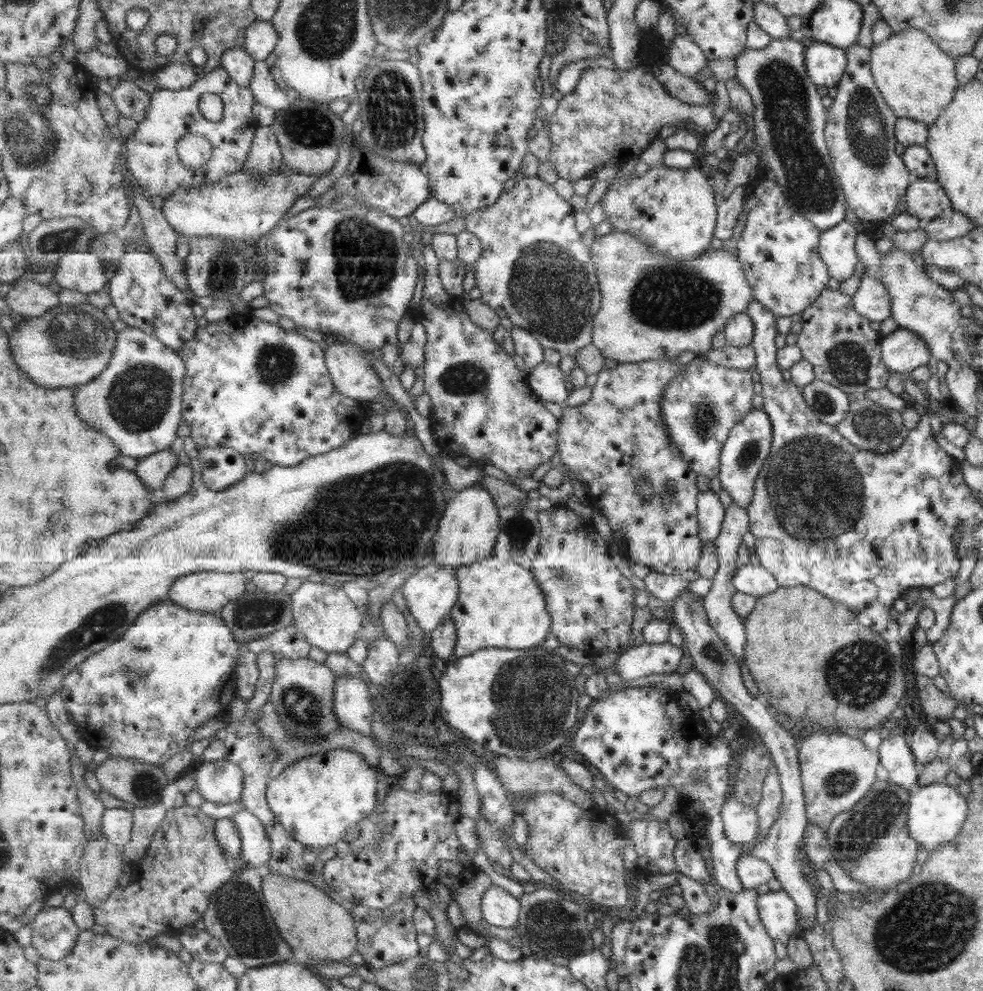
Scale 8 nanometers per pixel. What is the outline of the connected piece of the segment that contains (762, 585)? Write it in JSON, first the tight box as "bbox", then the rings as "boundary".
{"bbox":[730,562,778,597],"boundary":[[[750,562],[741,565],[730,580],[737,592],[760,597],[773,592],[778,586],[776,580],[764,568]]]}

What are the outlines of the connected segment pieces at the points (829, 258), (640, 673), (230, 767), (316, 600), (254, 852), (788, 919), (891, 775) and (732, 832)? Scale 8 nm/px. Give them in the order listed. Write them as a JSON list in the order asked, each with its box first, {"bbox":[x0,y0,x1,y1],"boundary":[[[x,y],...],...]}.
[{"bbox":[817,220,858,281],"boundary":[[[845,220],[819,234],[817,250],[829,278],[842,281],[853,275],[858,260],[854,251],[857,234],[854,227]]]},{"bbox":[615,642,688,681],"boundary":[[[643,642],[627,649],[615,665],[624,681],[637,680],[651,674],[673,673],[688,662],[682,646],[673,646],[669,642],[649,644]]]},{"bbox":[192,759,245,804],"boundary":[[[229,759],[199,761],[192,770],[197,779],[196,791],[205,801],[229,804],[241,801],[245,790],[245,773]]]},{"bbox":[291,580,364,654],"boundary":[[[304,580],[291,598],[293,623],[311,643],[311,647],[318,647],[327,654],[346,654],[353,643],[362,637],[364,616],[343,587],[320,580]]]},{"bbox":[232,809,272,870],"boundary":[[[247,809],[238,810],[232,820],[241,840],[241,856],[259,870],[269,864],[272,844],[264,822]]]},{"bbox":[756,890,798,959],"boundary":[[[769,890],[756,896],[756,909],[761,925],[772,940],[777,959],[787,957],[787,941],[798,932],[796,904],[784,890]]]},{"bbox":[874,734,916,791],"boundary":[[[903,734],[889,736],[881,740],[874,750],[878,762],[887,772],[887,781],[895,787],[899,786],[905,791],[916,783],[915,761],[911,749],[905,743]]]},{"bbox":[721,794,758,843],"boundary":[[[732,794],[723,801],[721,818],[722,830],[732,843],[749,842],[758,833],[755,809],[741,804]]]}]

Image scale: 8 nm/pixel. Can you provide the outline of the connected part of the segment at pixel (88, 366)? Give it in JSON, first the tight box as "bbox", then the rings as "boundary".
{"bbox":[10,303,118,388],"boundary":[[[90,303],[67,306],[61,304],[40,317],[19,319],[10,332],[10,347],[14,362],[39,386],[47,388],[74,388],[84,385],[98,377],[110,363],[116,347],[118,332],[113,330],[109,316]]]}

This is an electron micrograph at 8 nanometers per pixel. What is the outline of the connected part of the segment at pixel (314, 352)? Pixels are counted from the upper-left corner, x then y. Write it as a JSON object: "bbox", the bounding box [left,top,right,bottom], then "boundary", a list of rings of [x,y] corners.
{"bbox":[178,313,369,466],"boundary":[[[245,313],[242,316],[233,316],[232,319],[219,321],[216,323],[208,323],[197,329],[196,335],[186,342],[178,353],[182,355],[186,362],[187,374],[184,382],[183,402],[185,408],[183,418],[191,425],[192,431],[190,436],[195,438],[195,443],[199,449],[231,447],[235,451],[243,455],[260,454],[261,457],[270,461],[273,465],[281,466],[297,466],[306,458],[319,456],[330,453],[331,450],[339,449],[353,440],[353,432],[359,430],[361,422],[367,418],[366,412],[369,401],[355,400],[341,394],[332,381],[330,370],[326,365],[326,349],[323,350],[317,342],[309,340],[301,335],[301,330],[295,329],[291,331],[283,330],[278,323],[271,323],[255,318],[255,316]]]}

